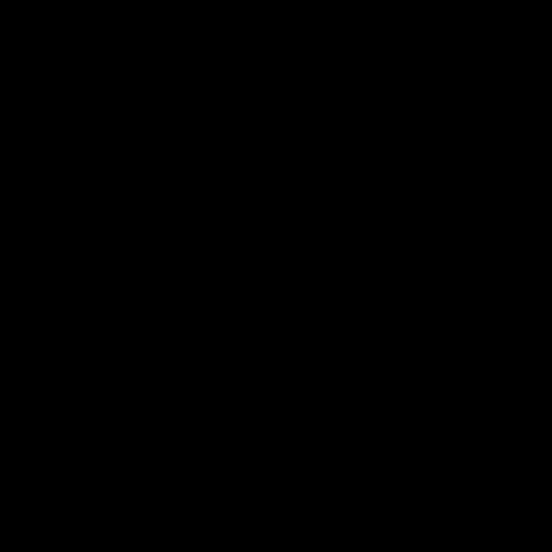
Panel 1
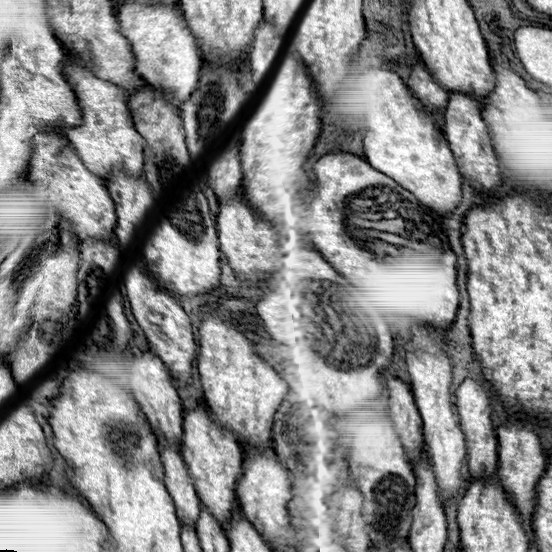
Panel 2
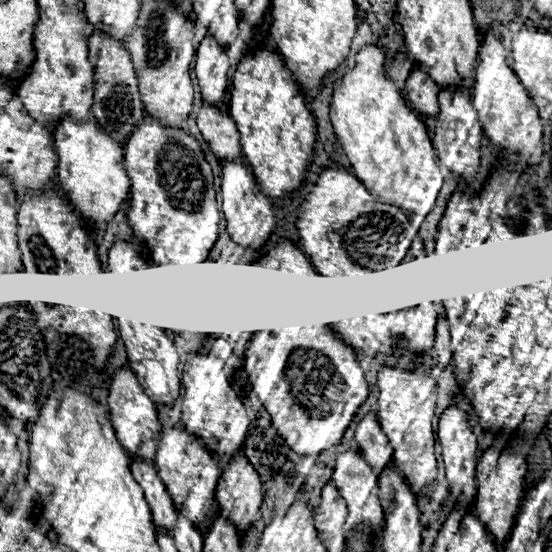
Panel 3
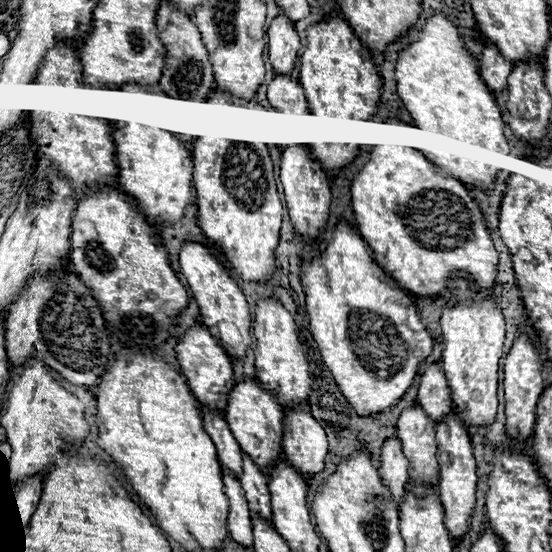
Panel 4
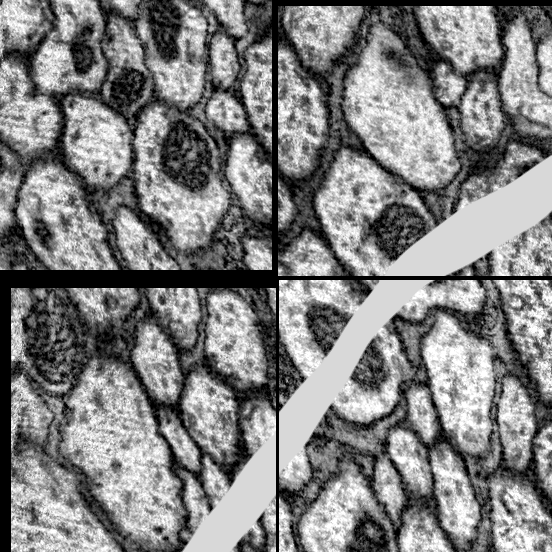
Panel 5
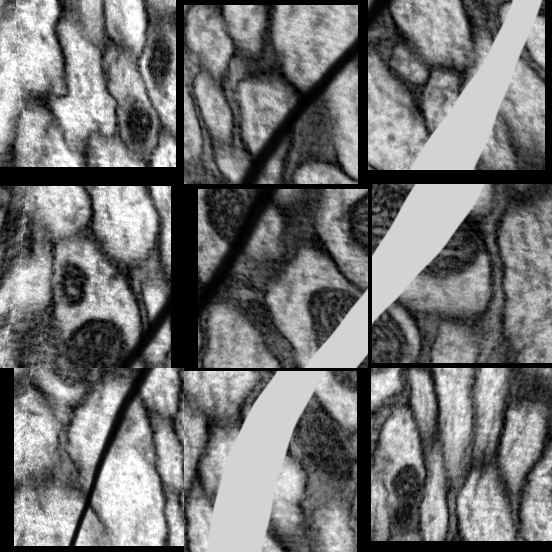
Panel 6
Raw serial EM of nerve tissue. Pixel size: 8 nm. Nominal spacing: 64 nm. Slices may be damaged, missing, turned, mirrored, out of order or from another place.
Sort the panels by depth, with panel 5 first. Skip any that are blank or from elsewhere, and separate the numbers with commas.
5, 4, 3, 6, 2

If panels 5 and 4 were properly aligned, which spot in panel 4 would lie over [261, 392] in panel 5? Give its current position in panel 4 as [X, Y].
[302, 398]

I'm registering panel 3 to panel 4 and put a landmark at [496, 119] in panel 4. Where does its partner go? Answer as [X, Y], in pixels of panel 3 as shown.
[428, 144]

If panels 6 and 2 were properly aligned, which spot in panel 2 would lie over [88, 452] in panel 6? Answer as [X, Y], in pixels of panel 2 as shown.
[77, 448]

